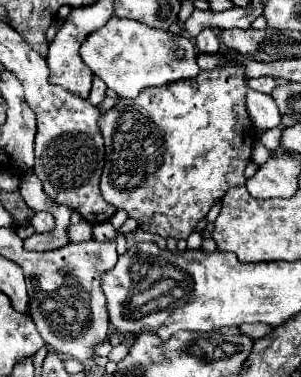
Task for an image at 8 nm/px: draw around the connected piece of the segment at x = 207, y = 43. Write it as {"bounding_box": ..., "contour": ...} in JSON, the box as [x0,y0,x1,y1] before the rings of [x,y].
{"bounding_box":[197,28,219,54],"contour":[[[205,28],[197,38],[197,50],[203,54],[217,54],[219,52],[219,38],[211,28]]]}

